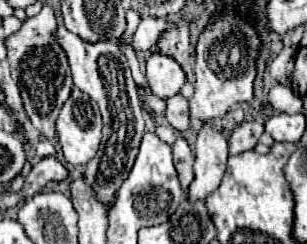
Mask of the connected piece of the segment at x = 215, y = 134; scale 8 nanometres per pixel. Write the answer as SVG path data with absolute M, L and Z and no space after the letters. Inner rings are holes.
M203 124L195 144L195 178L187 190L191 202L205 200L219 188L219 182L227 168L227 138L211 124Z

